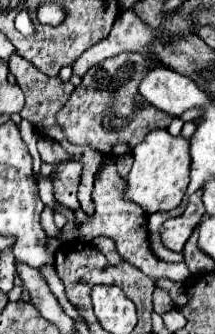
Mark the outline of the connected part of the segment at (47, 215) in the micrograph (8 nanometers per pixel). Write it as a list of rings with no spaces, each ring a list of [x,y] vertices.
[[[45,208],[41,212],[41,226],[47,232],[47,236],[61,236],[61,230],[57,230],[57,226],[53,222],[53,210],[51,208]]]

